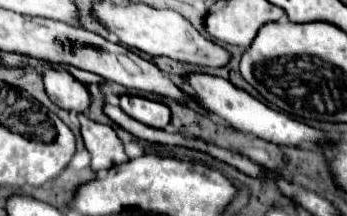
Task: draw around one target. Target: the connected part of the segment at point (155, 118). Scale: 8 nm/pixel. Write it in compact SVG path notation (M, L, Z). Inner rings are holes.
M120 96L120 108L134 120L160 130L164 130L170 124L170 116L172 116L166 104L142 96Z

